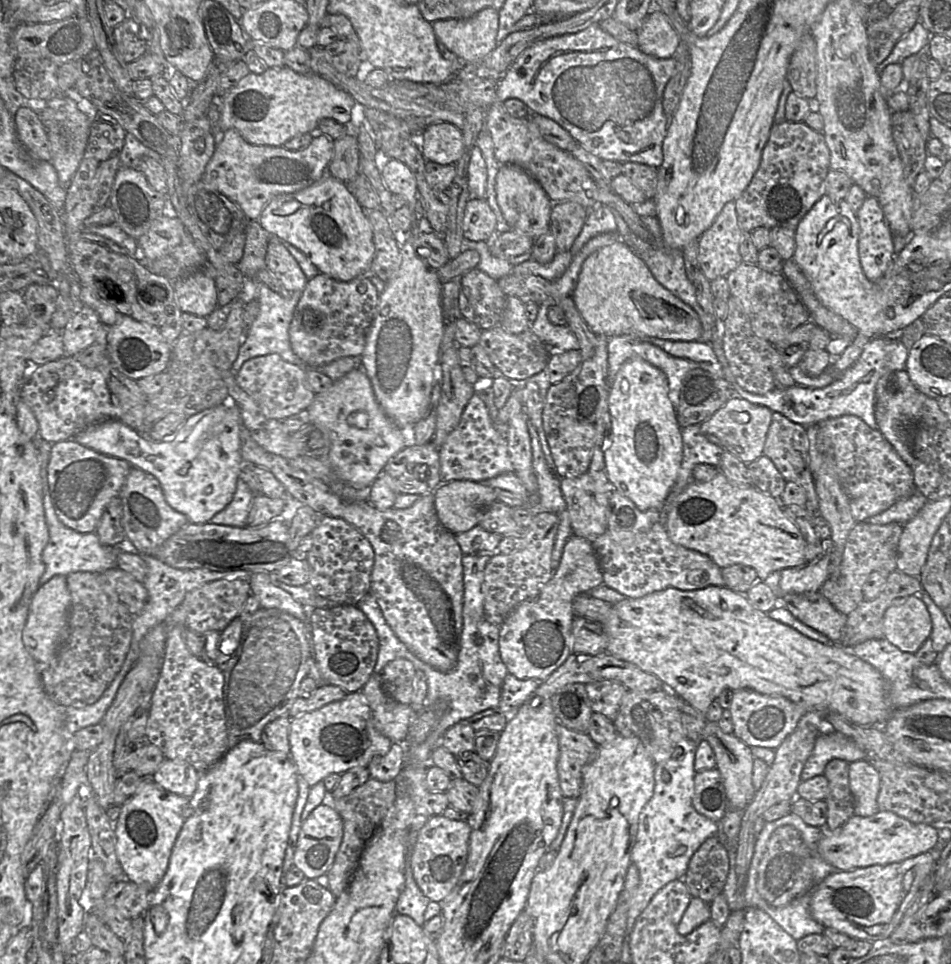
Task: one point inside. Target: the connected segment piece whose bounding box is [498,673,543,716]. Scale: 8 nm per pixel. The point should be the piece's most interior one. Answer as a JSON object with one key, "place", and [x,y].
{"place":[514,692]}

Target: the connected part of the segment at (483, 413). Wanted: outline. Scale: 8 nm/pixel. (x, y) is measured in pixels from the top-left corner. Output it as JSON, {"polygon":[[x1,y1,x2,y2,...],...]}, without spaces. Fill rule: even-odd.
{"polygon":[[478,393,470,398,458,426,447,436,439,448,442,483,455,480,483,482,506,472,513,472,508,452,507,437,495,428,488,409]]}

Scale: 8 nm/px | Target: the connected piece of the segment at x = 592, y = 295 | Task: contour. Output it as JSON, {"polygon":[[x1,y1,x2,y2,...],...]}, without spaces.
{"polygon":[[623,241,604,246,590,254,582,264,572,298,582,319,594,334,656,337,673,341,700,341,703,333,698,314,653,277,650,270]]}

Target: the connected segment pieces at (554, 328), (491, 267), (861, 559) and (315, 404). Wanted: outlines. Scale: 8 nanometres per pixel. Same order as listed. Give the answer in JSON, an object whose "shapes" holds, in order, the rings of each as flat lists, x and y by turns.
{"shapes":[[[548,299,538,305,535,320,530,323,531,330,547,346,560,351,579,350,579,342,568,325,554,325,548,317,547,311,553,306,553,300]],[[463,238,462,251,476,250,480,255,480,261,476,268,480,269,494,280,511,273,514,265,531,259,531,251,508,259,495,257,491,254,486,241,471,241]],[[869,521,856,522,849,533,838,576,830,576,820,592,841,613,849,615,864,600,863,585,873,571,891,574,897,570,898,545,903,525,897,522,879,525]],[[355,368,345,374,342,378,335,380,333,384,327,388,325,391,317,393,312,401,312,403,307,408,311,424,315,425,321,430,325,430,328,433,330,439,330,449,325,457,318,457,324,459,332,469,334,475,341,481,350,484,357,489,369,489,375,479,382,473,383,468,388,461,394,457,398,452,407,446,413,444,413,428,401,428,396,425,382,410,379,403,376,400,371,381,365,371,360,368]]]}

